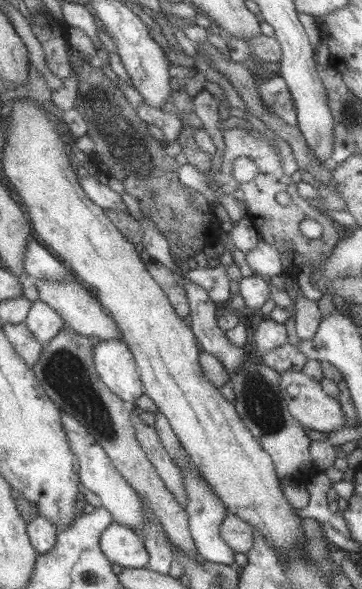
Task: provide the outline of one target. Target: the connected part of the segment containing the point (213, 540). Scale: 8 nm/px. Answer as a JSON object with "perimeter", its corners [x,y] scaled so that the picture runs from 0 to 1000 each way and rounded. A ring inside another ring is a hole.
{"perimeter":[[[425,698],[428,718],[425,727],[442,742],[445,752],[453,756],[467,776],[481,783],[481,788],[494,795],[497,805],[506,808],[506,820],[519,840],[519,852],[511,859],[517,869],[519,900],[530,917],[539,920],[541,934],[555,947],[597,958],[635,959],[644,954],[649,937],[613,917],[605,908],[605,893],[616,879],[627,874],[630,866],[613,856],[610,849],[591,839],[583,825],[564,813],[544,808],[547,800],[536,789],[525,786],[522,774],[506,764],[489,740],[472,728],[461,710],[436,698]]]}

